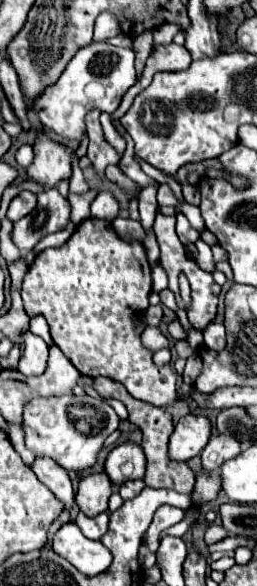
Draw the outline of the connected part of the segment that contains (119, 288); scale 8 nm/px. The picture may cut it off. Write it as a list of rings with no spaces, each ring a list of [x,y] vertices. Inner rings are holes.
[[[88,218],[80,228],[74,230],[66,244],[58,248],[46,248],[36,256],[22,284],[22,300],[24,310],[30,316],[42,314],[48,320],[54,344],[64,352],[66,358],[70,358],[80,374],[90,378],[108,376],[122,382],[134,398],[166,408],[176,404],[176,372],[170,366],[152,366],[152,352],[140,342],[144,326],[134,318],[136,312],[148,308],[150,290],[152,278],[144,246],[140,242],[120,240],[108,220]]]

